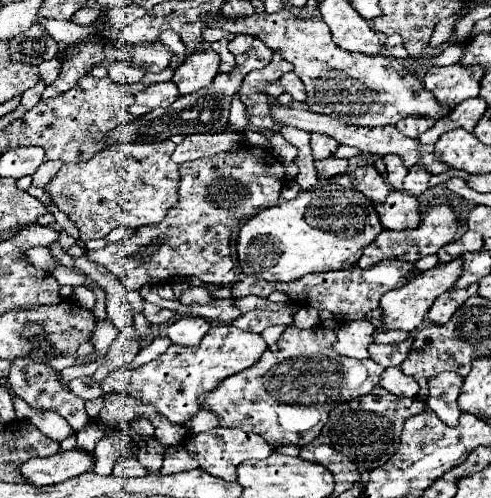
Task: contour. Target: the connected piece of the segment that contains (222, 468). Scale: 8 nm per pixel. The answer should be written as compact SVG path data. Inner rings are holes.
M216 427L208 433L190 435L183 443L185 450L200 463L204 471L226 481L236 481L236 467L248 459L266 459L272 453L272 447L256 433L242 429L222 429Z

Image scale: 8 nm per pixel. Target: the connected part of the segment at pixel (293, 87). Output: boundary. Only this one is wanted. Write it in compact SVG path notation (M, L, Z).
M288 73L288 75L284 75L284 79L280 79L280 85L286 89L286 93L290 93L296 101L306 101L306 89L304 91L300 91L300 79L296 77L296 73Z

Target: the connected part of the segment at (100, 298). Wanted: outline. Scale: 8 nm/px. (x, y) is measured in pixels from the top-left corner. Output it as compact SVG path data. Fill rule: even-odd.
M98 286L93 287L92 291L96 295L96 305L94 305L92 313L94 313L94 317L96 317L98 321L106 321L106 319L108 319L108 315L106 315L106 303L105 303L106 294Z

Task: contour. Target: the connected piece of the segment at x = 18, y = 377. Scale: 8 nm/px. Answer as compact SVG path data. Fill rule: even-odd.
M28 357L26 359L14 359L14 365L12 365L10 375L8 375L8 383L10 383L14 395L20 397L20 399L24 399L30 407L42 409L42 411L56 411L58 415L62 415L70 423L70 427L74 431L82 431L90 423L90 417L84 411L84 401L80 397L76 397L74 393L66 391L60 385L58 373L54 369L50 369L50 365L48 365L50 359L52 357L42 359L42 361L34 361L34 359L28 359Z

